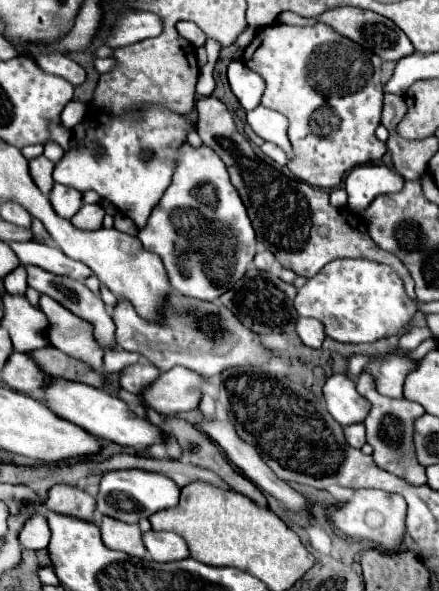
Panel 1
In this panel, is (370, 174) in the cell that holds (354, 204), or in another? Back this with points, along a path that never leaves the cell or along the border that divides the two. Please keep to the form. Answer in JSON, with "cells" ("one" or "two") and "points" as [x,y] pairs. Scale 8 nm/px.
{"cells":"one","points":[[358,196]]}

